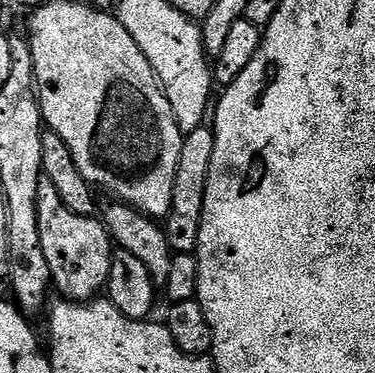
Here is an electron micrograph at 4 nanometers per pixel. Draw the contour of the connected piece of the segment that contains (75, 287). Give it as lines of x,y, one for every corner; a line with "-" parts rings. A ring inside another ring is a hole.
43,177
37,188
37,228
41,228
41,248
45,251
45,260
49,260
54,289
73,302
92,301
98,295
95,293
106,287
111,267
113,243
107,227
98,217
69,212
61,196
57,196
57,188

